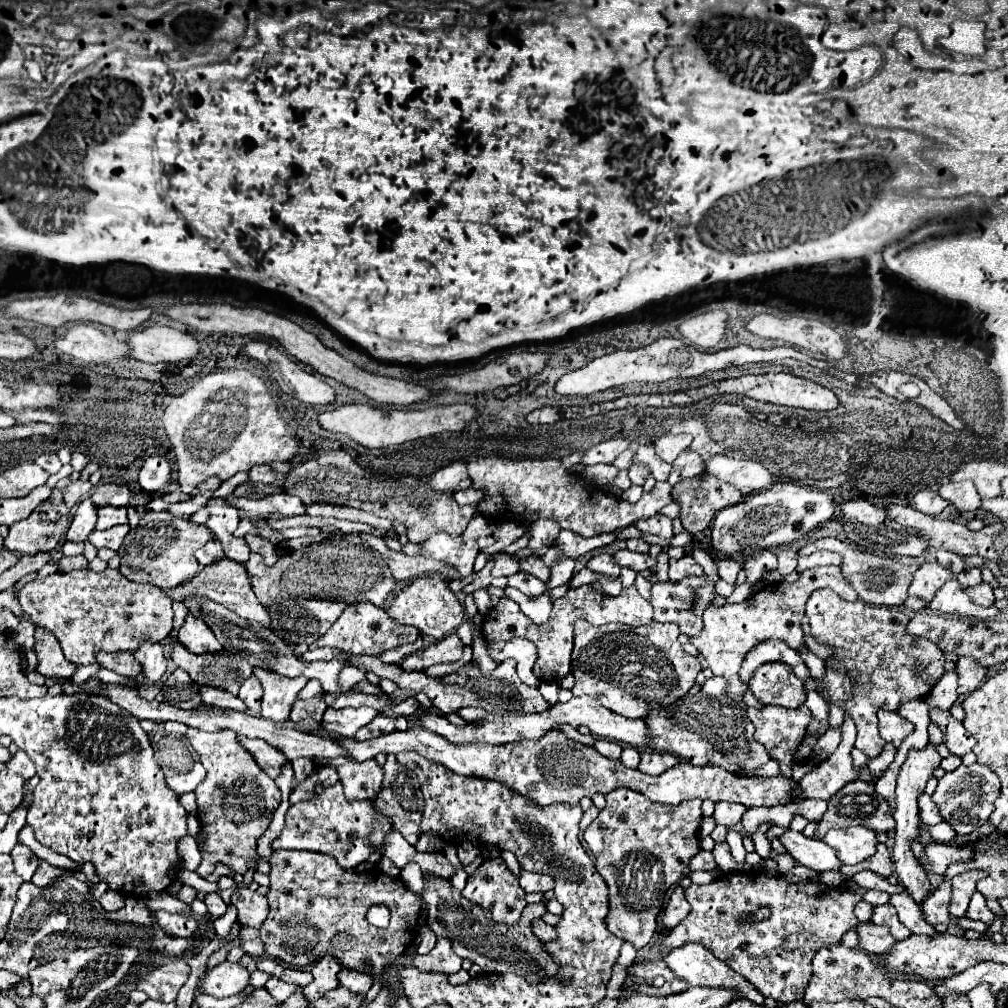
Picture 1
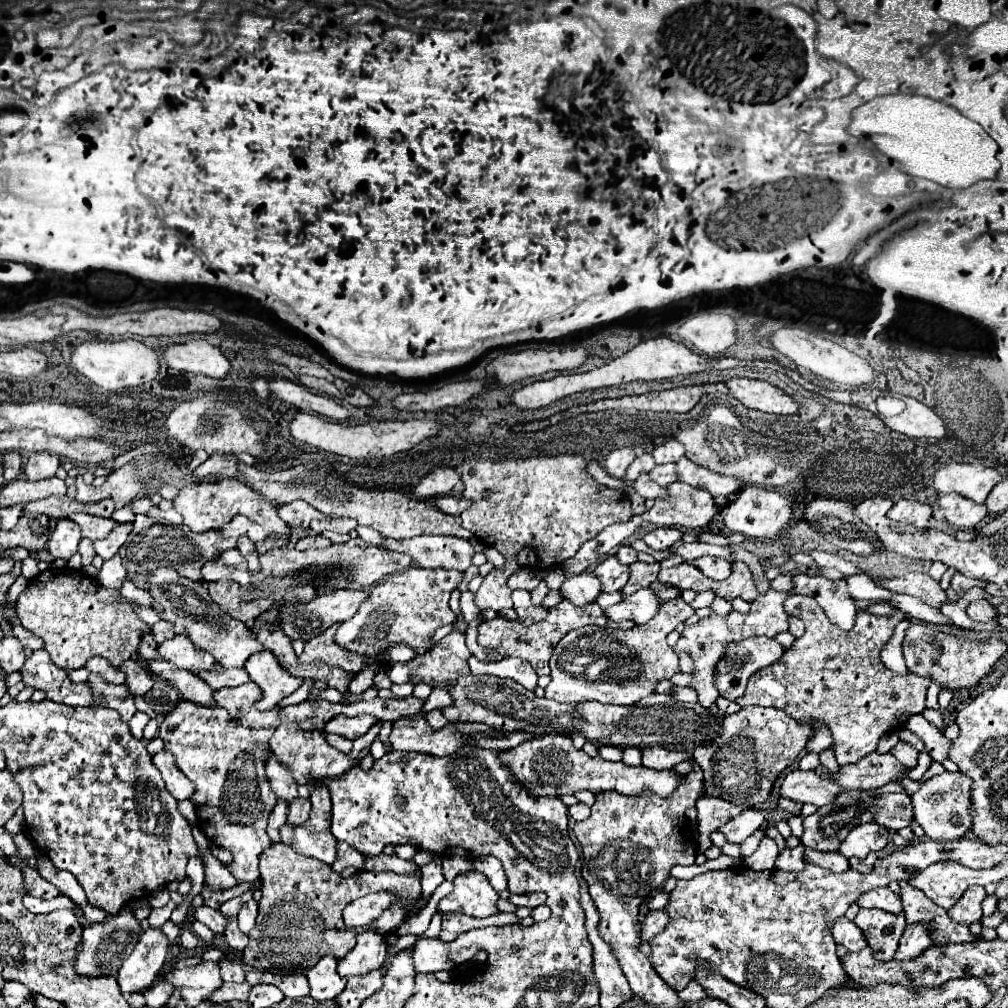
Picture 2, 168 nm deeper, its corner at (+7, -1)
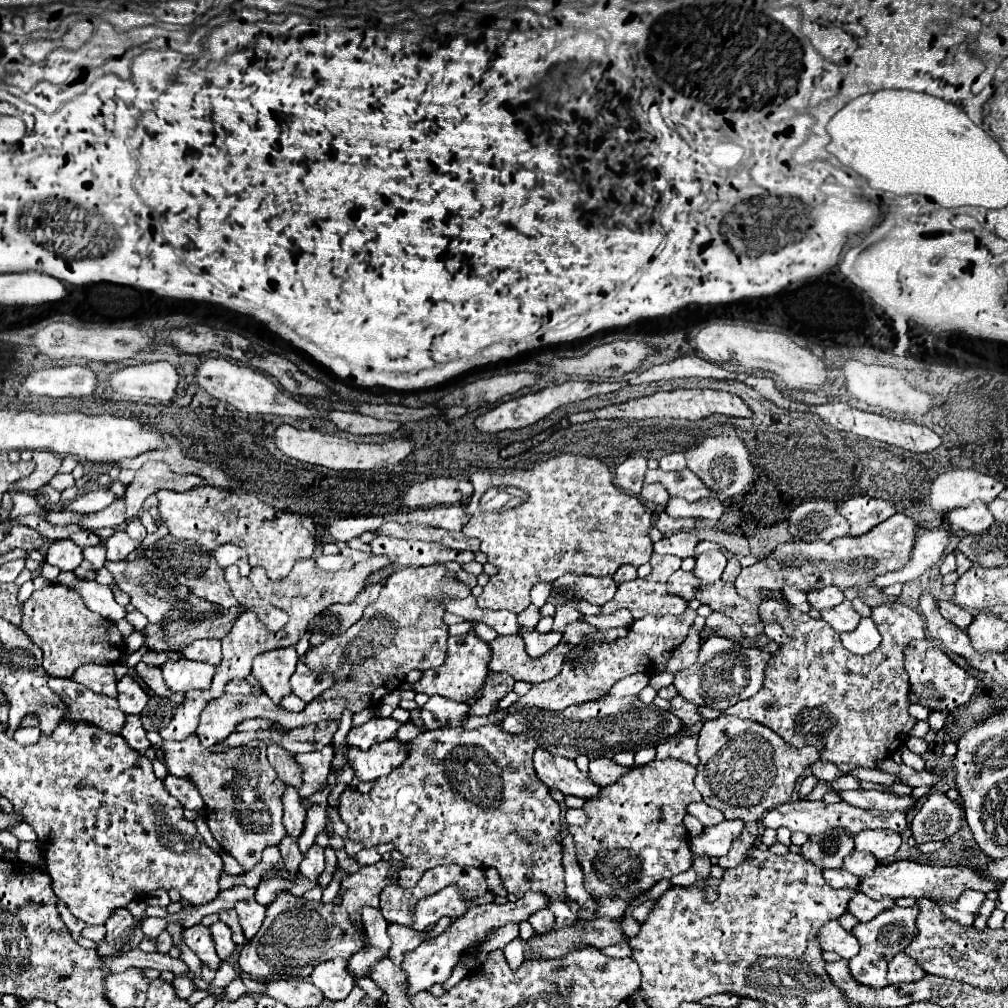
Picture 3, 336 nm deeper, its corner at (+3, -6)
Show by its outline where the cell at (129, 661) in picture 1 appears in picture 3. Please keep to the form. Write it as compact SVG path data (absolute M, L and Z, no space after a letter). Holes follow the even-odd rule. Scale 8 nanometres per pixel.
M84 664L82 668L76 668L72 680L90 688L96 694L106 694L110 698L116 698L116 694L118 694L112 668L102 668L96 664Z

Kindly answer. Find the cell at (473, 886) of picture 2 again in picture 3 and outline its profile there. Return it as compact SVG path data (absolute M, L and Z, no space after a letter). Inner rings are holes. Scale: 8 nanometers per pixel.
M444 888L438 894L422 898L412 908L414 920L410 928L414 932L424 932L430 924L436 924L442 916L450 916L450 918L462 916L462 912L468 910L468 900L462 900L456 890L458 888Z

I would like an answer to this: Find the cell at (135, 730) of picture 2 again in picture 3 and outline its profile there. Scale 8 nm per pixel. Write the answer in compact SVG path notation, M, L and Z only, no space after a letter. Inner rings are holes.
M128 716L126 724L122 726L120 736L128 742L128 746L140 754L144 754L150 748L150 742L146 738L146 732L142 730L142 722L138 716Z

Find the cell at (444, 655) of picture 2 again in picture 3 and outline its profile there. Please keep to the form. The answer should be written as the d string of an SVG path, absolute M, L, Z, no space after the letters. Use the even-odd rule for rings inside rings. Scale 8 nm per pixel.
M466 634L466 636L450 636L448 638L448 654L446 654L446 664L438 670L428 670L424 672L422 680L414 684L414 692L424 692L428 696L444 696L450 700L458 702L468 702L474 698L488 676L488 664L492 660L492 650L490 646L480 640L476 634Z

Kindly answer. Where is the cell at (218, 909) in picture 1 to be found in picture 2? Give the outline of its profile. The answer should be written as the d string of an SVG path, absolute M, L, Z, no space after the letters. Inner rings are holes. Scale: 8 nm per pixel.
M202 905L196 909L194 919L206 923L206 927L210 927L214 933L222 933L226 929L226 919L222 917L222 913L218 909L212 909L208 905Z

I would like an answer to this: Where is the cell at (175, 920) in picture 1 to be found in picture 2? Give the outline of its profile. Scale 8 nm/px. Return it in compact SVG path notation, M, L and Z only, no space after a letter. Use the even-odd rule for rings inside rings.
M148 927L142 931L138 945L118 971L122 993L136 993L150 987L164 965L168 949L170 941L160 927Z

